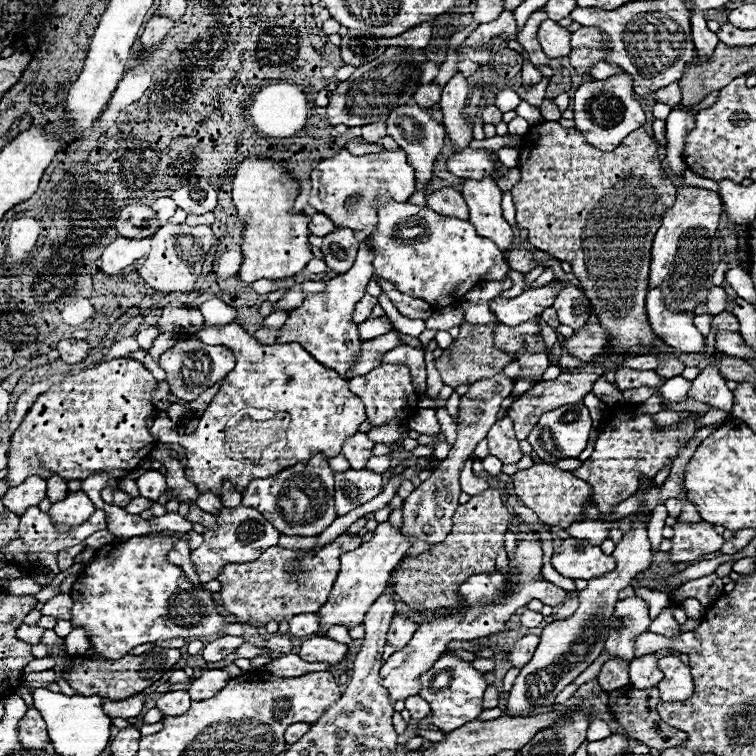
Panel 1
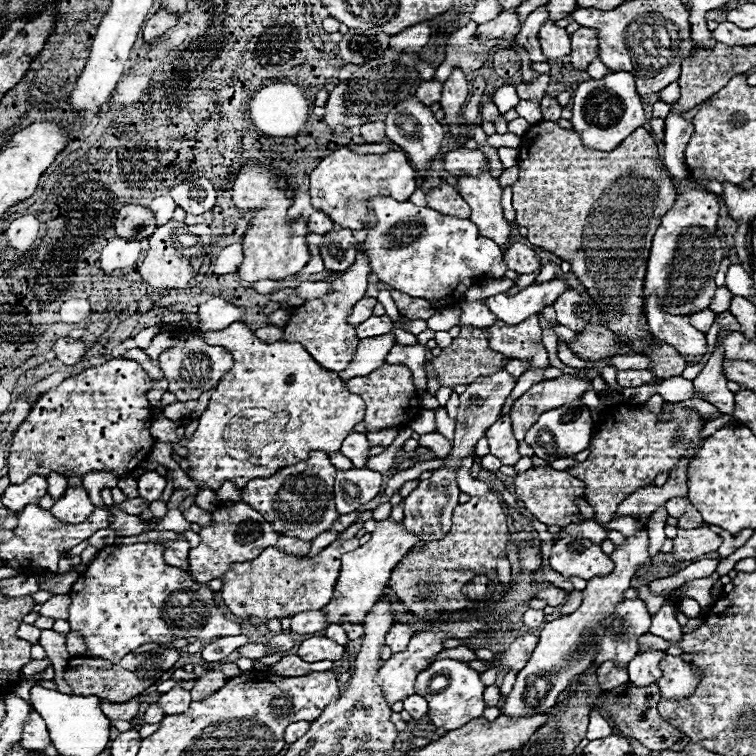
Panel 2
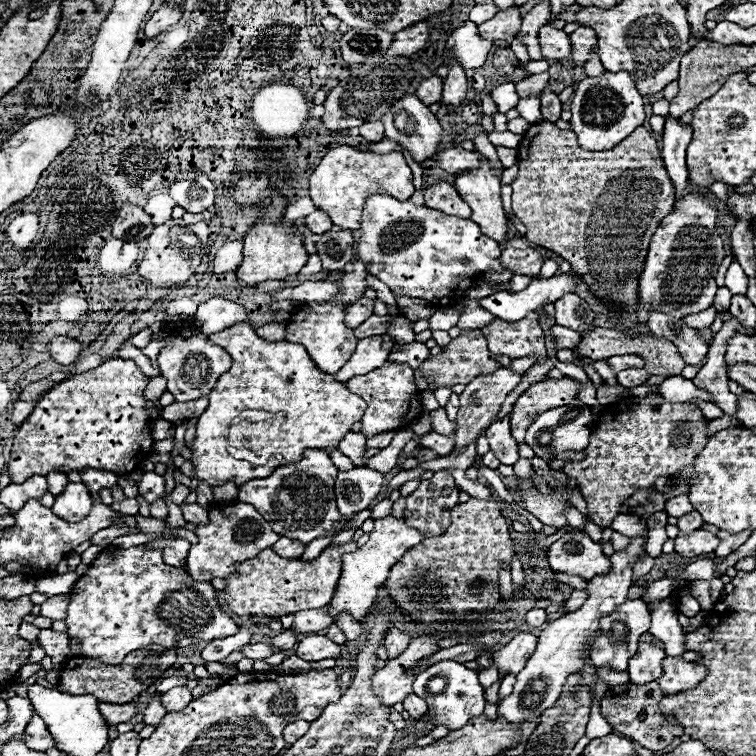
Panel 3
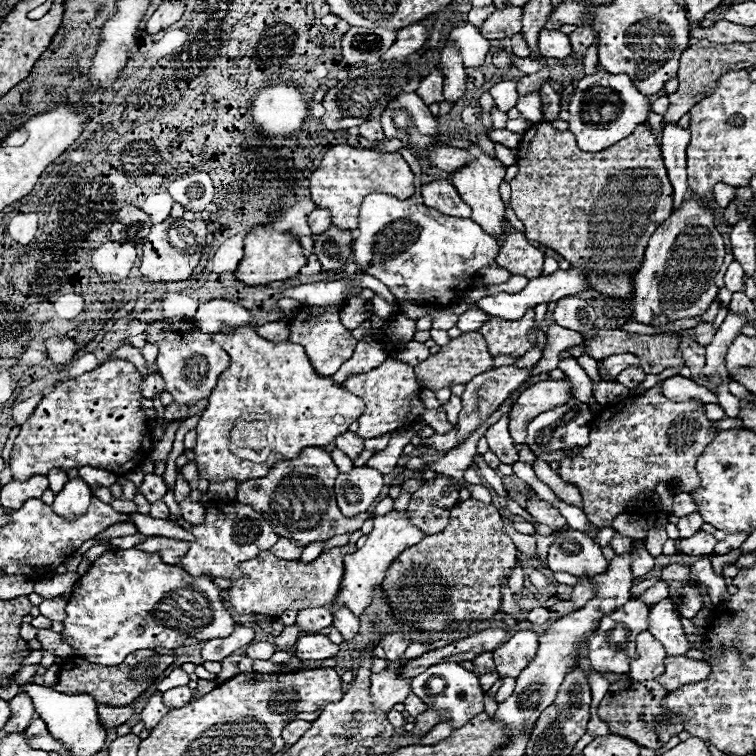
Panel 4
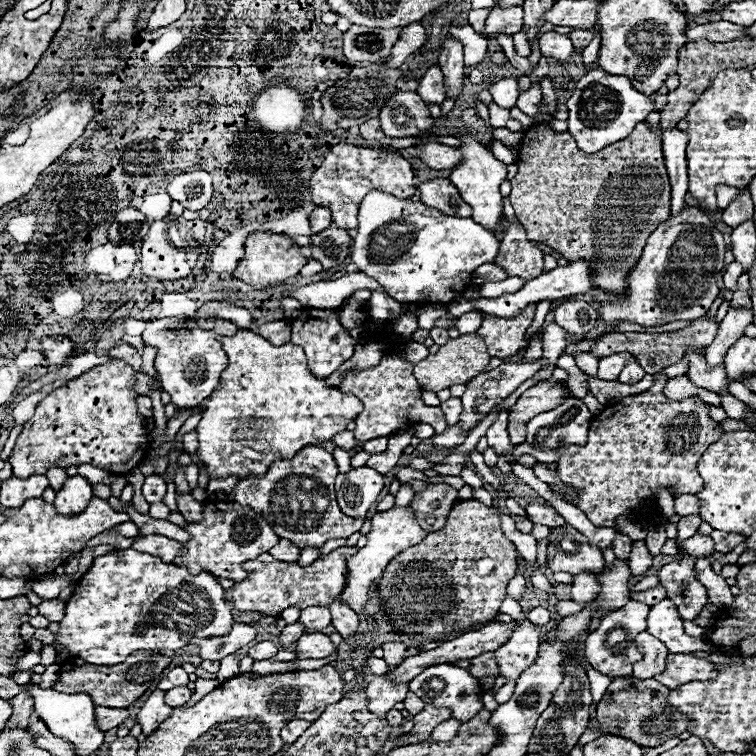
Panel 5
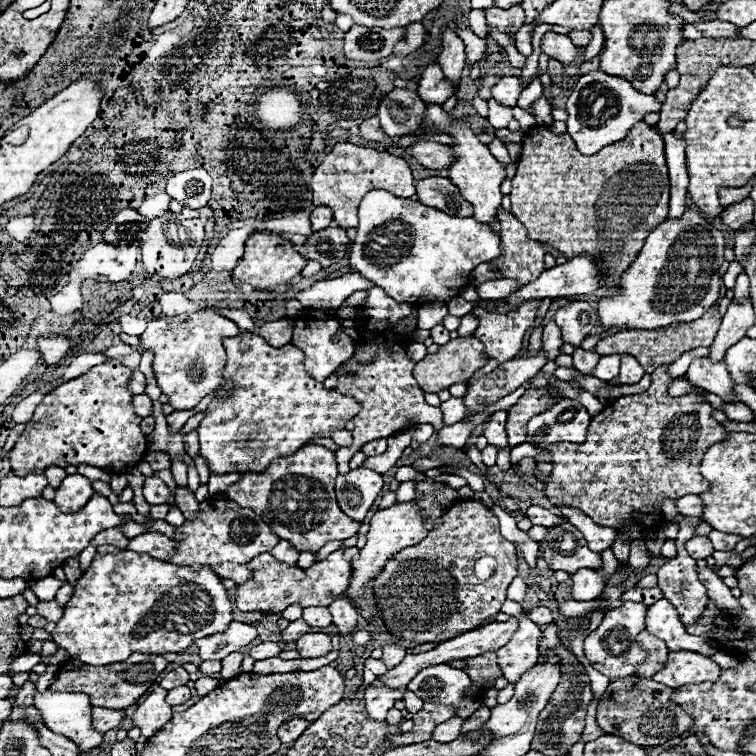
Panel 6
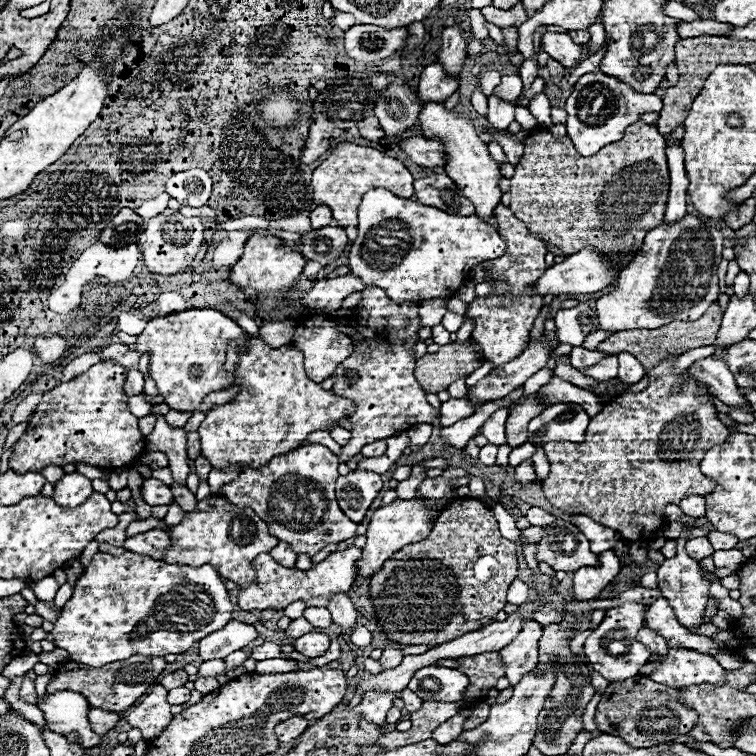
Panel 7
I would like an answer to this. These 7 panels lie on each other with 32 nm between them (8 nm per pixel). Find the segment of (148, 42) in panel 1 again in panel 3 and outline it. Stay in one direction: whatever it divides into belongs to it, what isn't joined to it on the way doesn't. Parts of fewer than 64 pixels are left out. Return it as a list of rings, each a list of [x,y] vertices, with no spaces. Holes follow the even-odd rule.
[[[164,2],[164,4],[152,14],[152,18],[146,22],[144,32],[146,32],[148,38],[158,36],[160,32],[164,32],[164,30],[168,30],[172,24],[176,24],[180,18],[182,18],[182,8]]]

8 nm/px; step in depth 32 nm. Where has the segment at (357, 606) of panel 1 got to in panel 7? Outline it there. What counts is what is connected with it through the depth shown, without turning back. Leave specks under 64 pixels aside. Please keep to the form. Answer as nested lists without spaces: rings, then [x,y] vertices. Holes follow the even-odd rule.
[[[410,498],[410,500],[394,500],[392,504],[380,506],[370,524],[368,524],[368,532],[366,532],[366,546],[362,548],[362,558],[358,560],[358,576],[370,578],[378,568],[382,568],[382,564],[392,556],[392,552],[398,552],[402,546],[412,544],[412,542],[420,542],[424,540],[430,530],[432,530],[432,520],[434,520],[434,512],[432,508],[426,504],[426,498]]]

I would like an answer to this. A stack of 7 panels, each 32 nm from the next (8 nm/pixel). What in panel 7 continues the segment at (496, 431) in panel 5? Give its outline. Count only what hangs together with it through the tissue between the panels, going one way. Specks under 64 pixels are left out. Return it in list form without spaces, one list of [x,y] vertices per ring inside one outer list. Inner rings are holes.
[[[500,408],[496,410],[482,426],[482,434],[488,438],[488,442],[492,444],[506,444],[506,434],[504,434],[504,422],[508,418],[508,408]]]

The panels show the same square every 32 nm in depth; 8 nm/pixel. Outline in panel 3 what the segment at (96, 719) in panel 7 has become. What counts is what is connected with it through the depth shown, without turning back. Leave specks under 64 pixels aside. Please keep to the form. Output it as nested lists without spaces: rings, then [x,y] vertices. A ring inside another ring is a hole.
[[[130,702],[130,704],[98,704],[98,710],[102,714],[102,718],[106,720],[108,726],[116,726],[120,722],[130,722],[132,716],[136,714],[136,704]]]

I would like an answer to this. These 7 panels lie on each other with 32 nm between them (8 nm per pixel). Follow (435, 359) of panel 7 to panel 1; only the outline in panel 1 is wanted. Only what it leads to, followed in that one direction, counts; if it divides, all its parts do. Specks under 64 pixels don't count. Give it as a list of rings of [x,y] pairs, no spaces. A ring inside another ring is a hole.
[[[462,324],[460,326],[460,334],[458,338],[442,352],[442,356],[438,360],[434,360],[436,364],[436,370],[440,372],[440,378],[442,378],[442,384],[444,386],[460,386],[460,384],[472,384],[474,380],[480,380],[482,376],[484,378],[490,378],[498,372],[502,372],[502,368],[506,364],[510,364],[512,360],[516,360],[514,356],[510,354],[504,354],[504,352],[498,352],[492,344],[492,336],[490,332],[494,330],[494,324],[486,324],[486,326],[476,326],[476,324]]]

